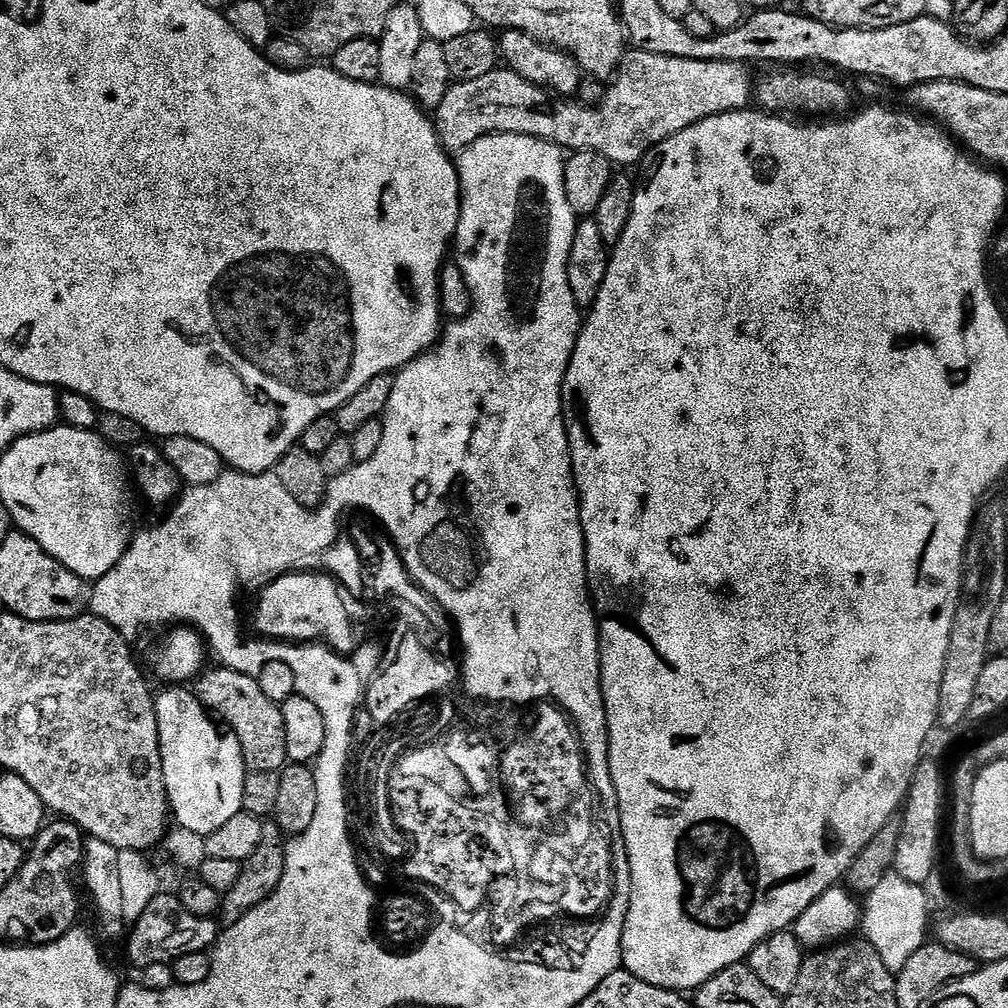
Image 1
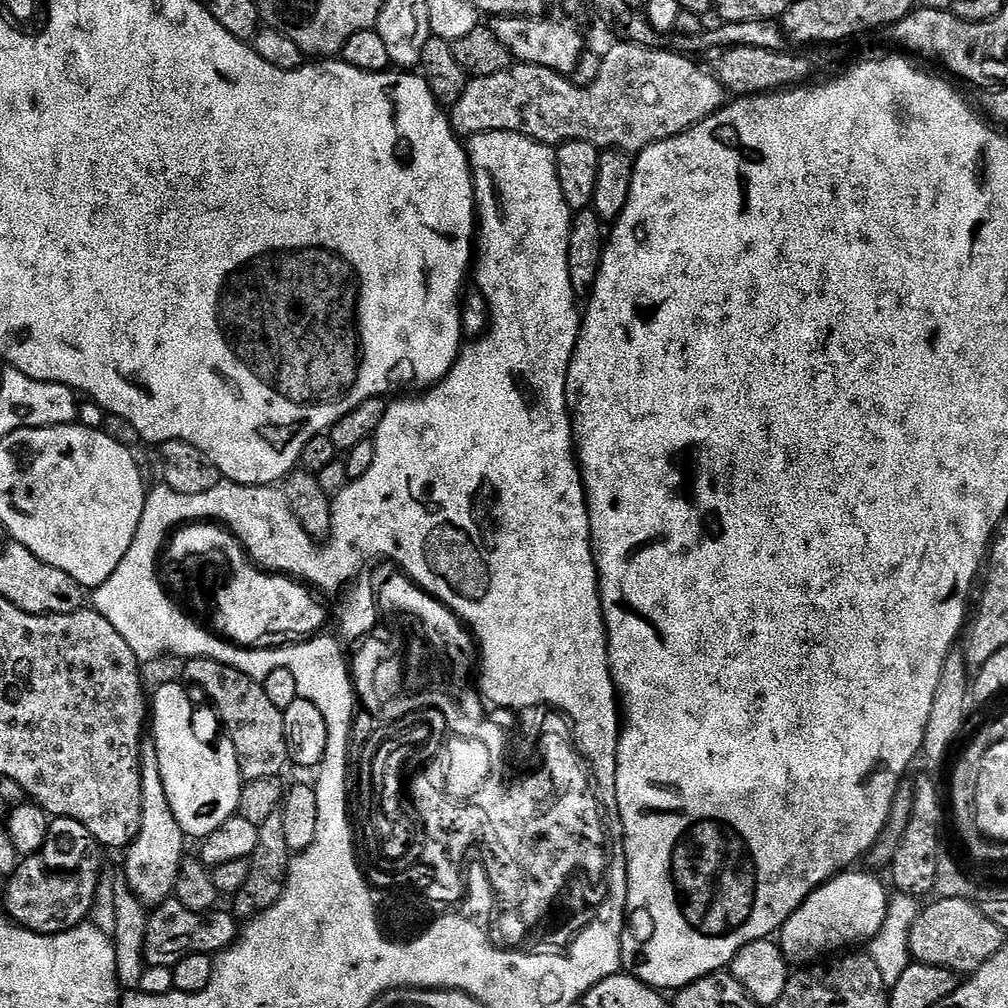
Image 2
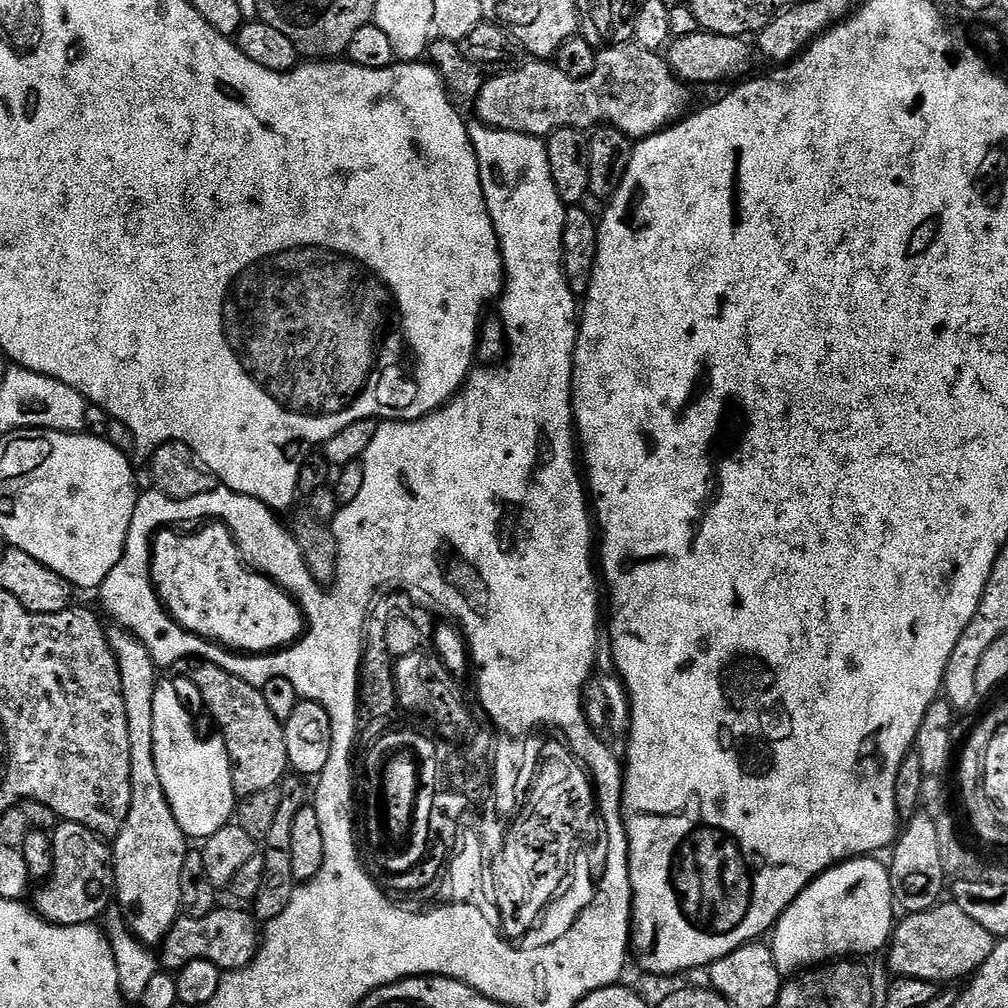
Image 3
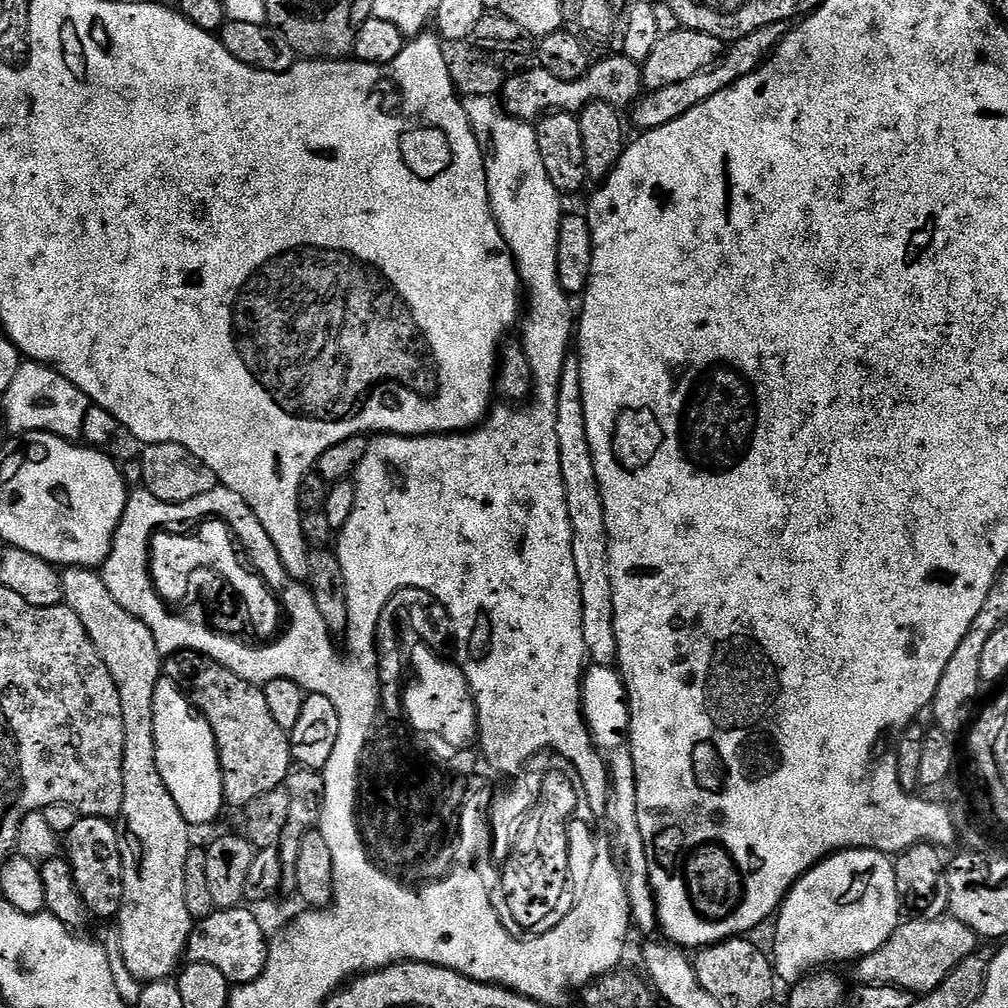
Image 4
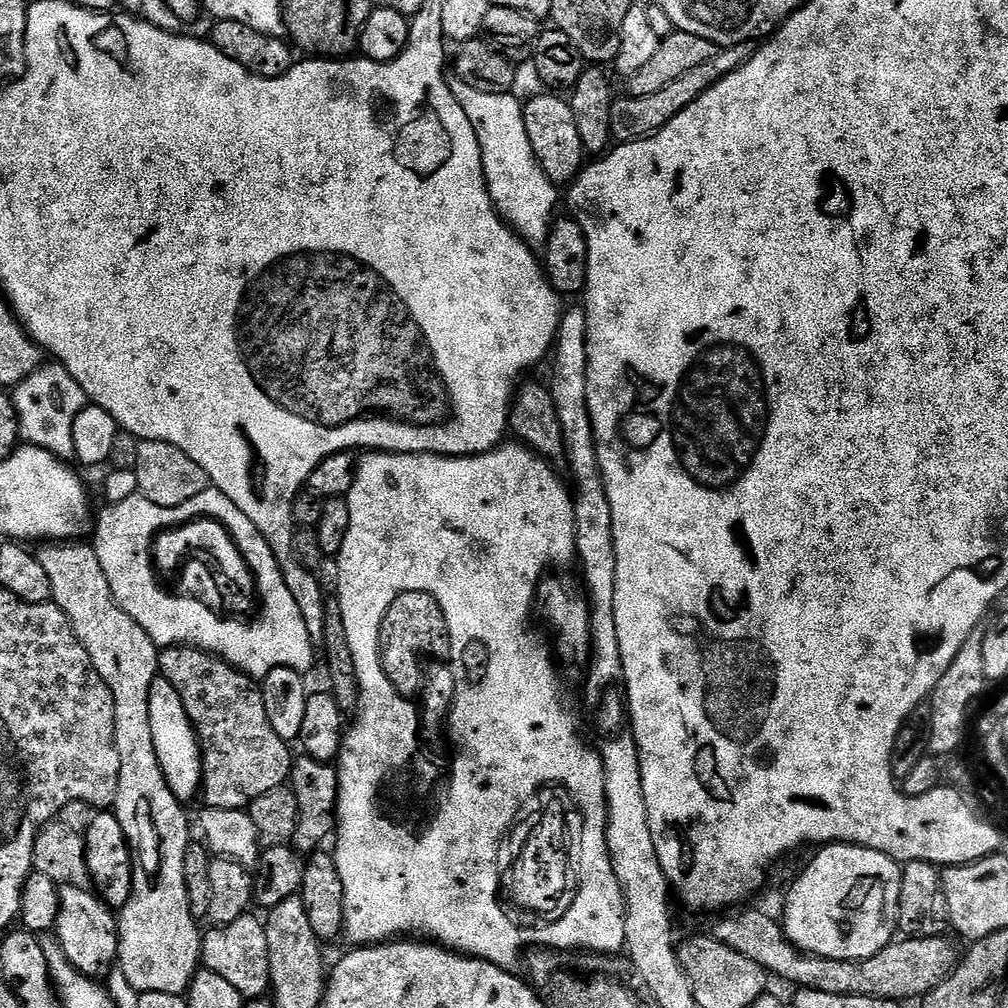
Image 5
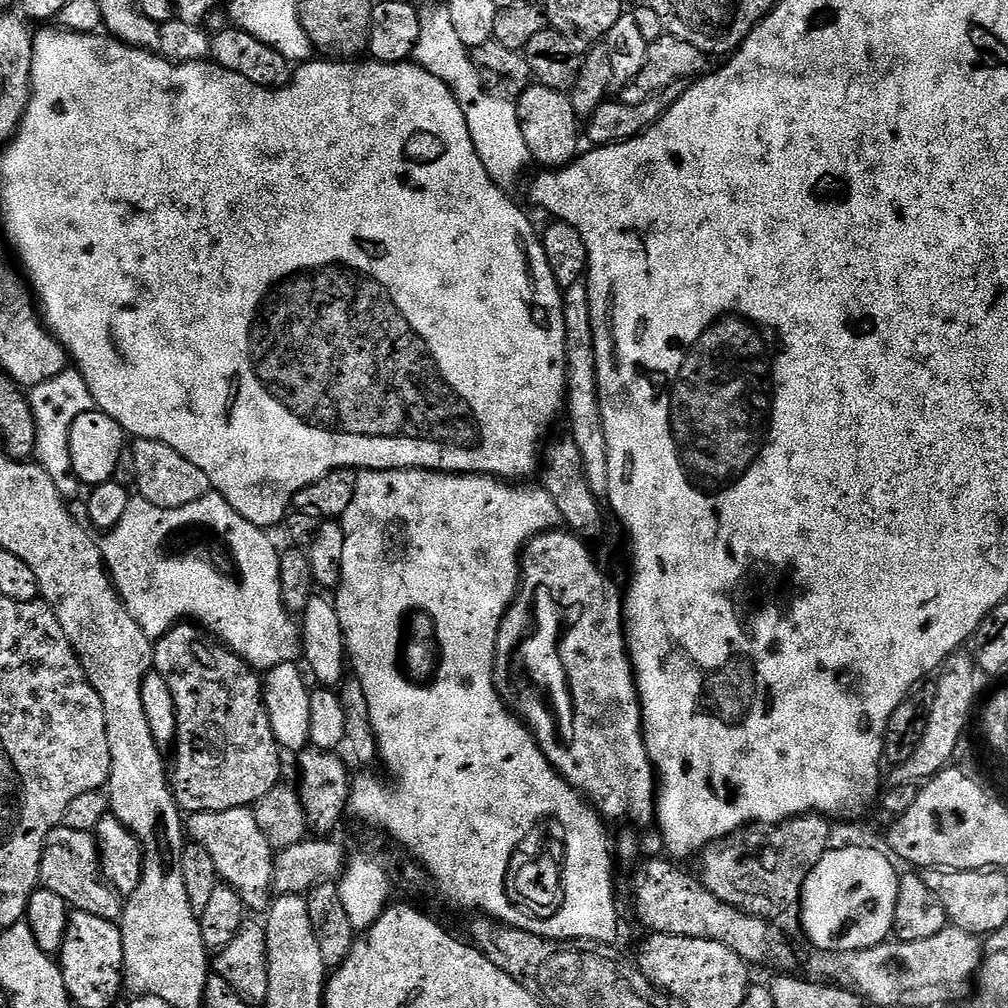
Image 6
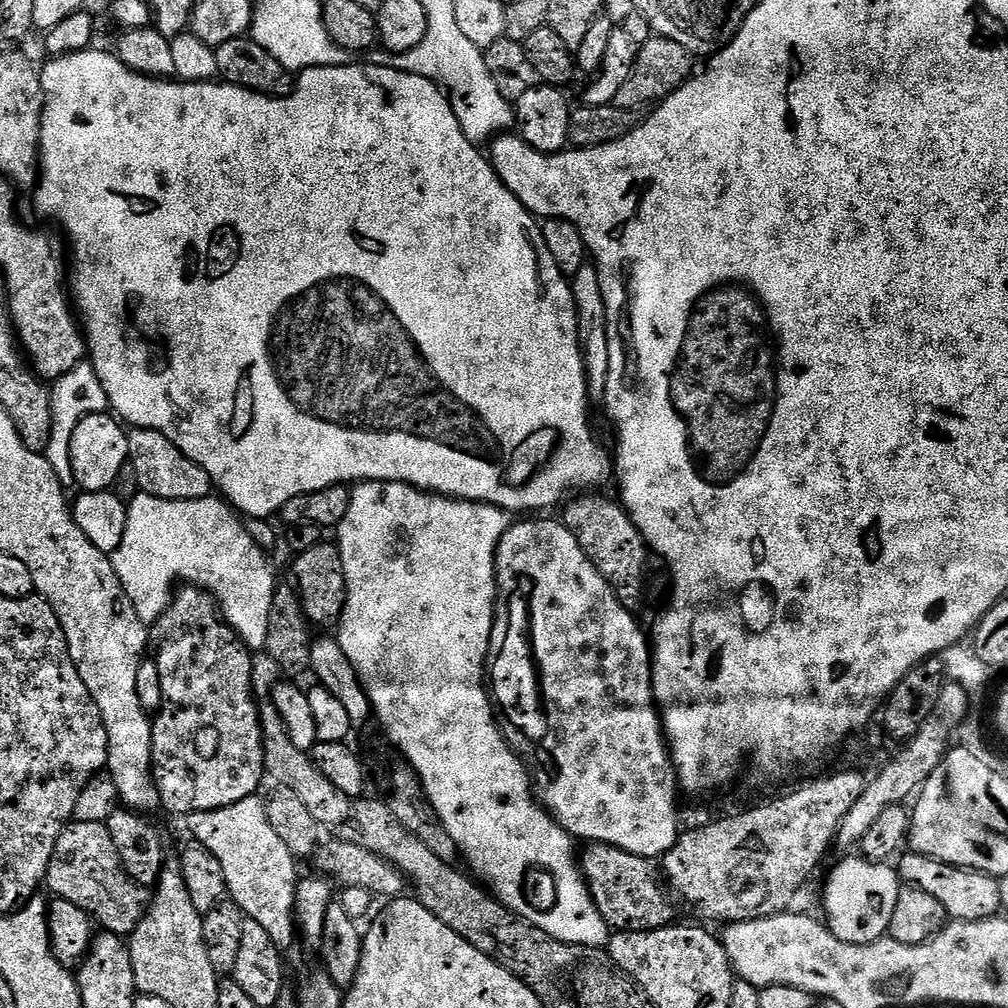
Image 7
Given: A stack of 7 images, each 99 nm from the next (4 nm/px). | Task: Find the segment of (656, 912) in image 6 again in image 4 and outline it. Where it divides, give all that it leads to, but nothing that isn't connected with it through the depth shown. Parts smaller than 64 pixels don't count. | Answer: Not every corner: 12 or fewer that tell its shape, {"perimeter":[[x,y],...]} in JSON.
{"perimeter":[[950,914],[908,918],[855,961],[861,985],[942,986],[978,951]]}

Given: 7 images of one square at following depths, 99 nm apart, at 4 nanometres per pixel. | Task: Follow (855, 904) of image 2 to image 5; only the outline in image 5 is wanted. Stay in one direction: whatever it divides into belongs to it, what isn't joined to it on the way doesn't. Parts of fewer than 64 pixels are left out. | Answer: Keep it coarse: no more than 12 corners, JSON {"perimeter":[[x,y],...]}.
{"perimeter":[[829,844],[782,927],[810,956],[861,960],[898,932],[901,865]]}

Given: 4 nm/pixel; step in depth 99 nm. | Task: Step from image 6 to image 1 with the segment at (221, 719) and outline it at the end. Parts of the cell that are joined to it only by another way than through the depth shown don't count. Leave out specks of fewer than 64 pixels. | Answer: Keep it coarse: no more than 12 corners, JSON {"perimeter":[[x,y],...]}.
{"perimeter":[[205,667],[196,699],[228,723],[248,772],[289,763],[281,705],[257,677]]}

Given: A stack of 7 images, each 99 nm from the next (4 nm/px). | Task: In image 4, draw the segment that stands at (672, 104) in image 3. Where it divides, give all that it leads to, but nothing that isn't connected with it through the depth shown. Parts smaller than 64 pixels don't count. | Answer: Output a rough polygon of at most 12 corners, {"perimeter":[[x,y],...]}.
{"perimeter":[[623,54],[577,80],[539,66],[509,75],[504,110],[536,122],[595,100],[624,110],[642,95],[641,65]]}

